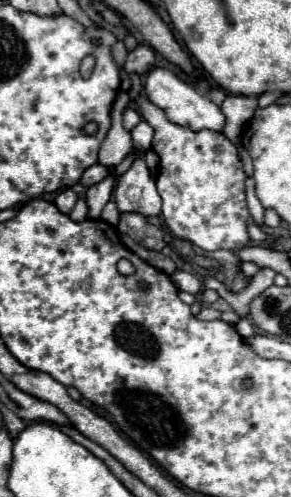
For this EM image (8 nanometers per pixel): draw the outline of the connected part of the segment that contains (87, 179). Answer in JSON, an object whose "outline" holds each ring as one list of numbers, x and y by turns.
{"outline":[[94,164,94,166,90,166,90,168,82,174,82,180,80,180,80,182,82,182,84,186,92,186,92,184,102,182,106,176,108,176,108,168,102,166,102,164]]}

